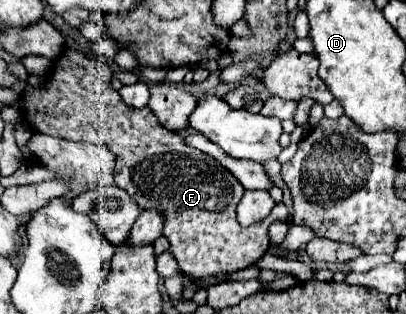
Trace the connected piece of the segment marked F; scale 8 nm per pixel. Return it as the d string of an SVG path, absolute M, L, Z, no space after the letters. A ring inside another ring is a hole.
M65 49L63 55L55 61L53 71L49 73L49 83L45 87L29 87L21 97L23 119L33 127L33 131L47 133L53 137L65 137L71 141L89 141L95 145L107 145L115 153L115 183L125 189L143 209L155 209L163 217L163 235L169 239L169 253L177 259L179 269L191 279L201 279L219 273L233 273L245 267L251 267L265 251L271 247L269 226L277 221L286 221L289 211L283 202L277 203L271 213L262 221L249 227L241 227L237 221L237 203L241 201L243 187L241 183L213 157L197 149L189 149L185 139L173 131L167 131L155 117L149 107L133 109L125 105L115 89L111 89L111 67L103 59L89 59L83 53Z

